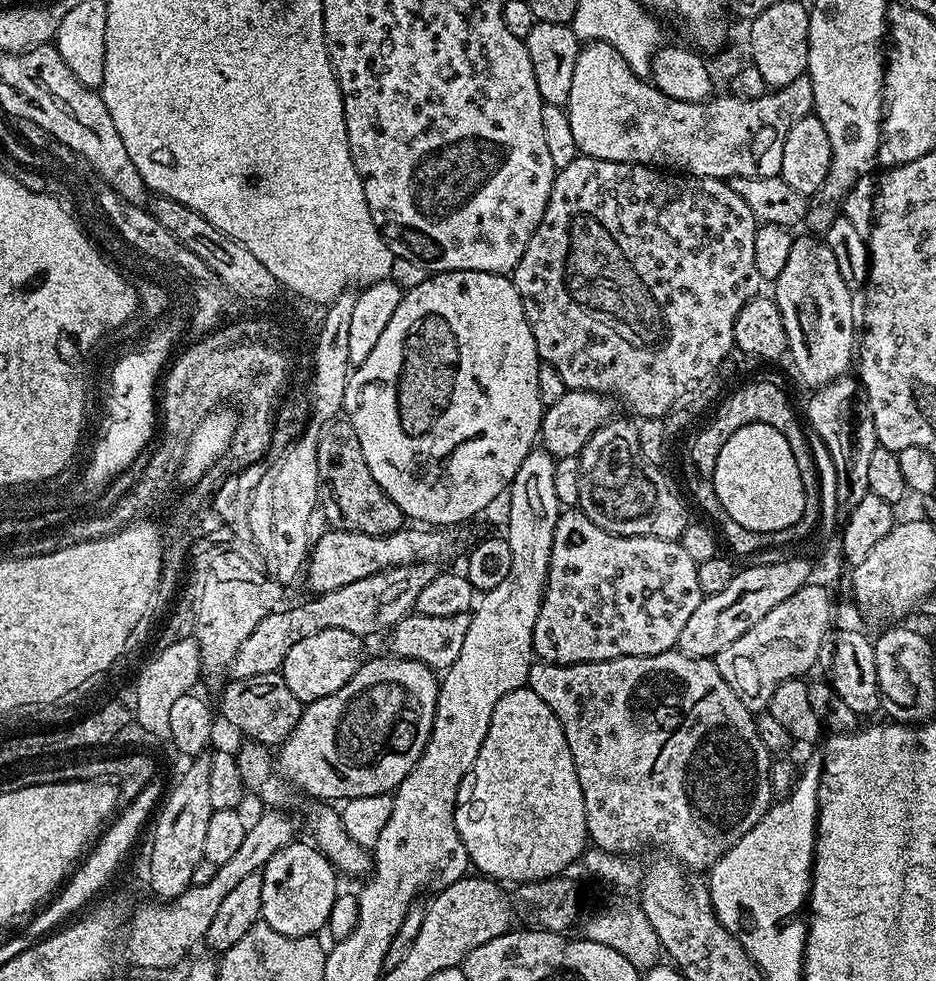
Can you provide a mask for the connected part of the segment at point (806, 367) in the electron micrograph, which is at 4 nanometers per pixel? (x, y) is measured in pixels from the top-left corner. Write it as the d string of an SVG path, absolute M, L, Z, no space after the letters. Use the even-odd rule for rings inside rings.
M804 234L801 240L800 237L793 239L790 254L786 257L786 266L774 281L774 288L774 299L782 314L782 326L786 326L787 355L792 356L792 364L796 367L801 382L808 390L815 390L845 375L853 367L856 346L852 313L854 292L846 286L846 282L842 282L842 274L838 274L838 262L834 262L834 254L828 249L828 245L812 234Z

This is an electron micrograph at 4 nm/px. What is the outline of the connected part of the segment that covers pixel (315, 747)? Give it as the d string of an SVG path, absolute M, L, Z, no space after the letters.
M365 659L360 669L354 674L354 678L350 678L350 682L346 682L346 686L342 686L342 690L338 690L326 698L318 698L317 700L311 701L311 703L301 711L300 721L296 729L292 731L292 735L289 736L283 744L279 745L279 771L283 773L293 785L296 783L306 795L316 796L312 798L315 798L317 801L336 802L332 800L337 800L337 802L343 802L345 800L369 796L370 794L382 794L383 792L389 794L395 793L396 787L402 782L402 778L406 778L406 774L410 774L410 770L418 762L418 758L430 738L430 730L436 717L436 703L438 702L438 694L440 693L440 680L438 679L437 673L417 660L387 659L388 660Z

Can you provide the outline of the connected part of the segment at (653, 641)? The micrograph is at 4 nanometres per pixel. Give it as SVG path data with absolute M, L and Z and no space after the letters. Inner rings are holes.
M579 510L561 511L554 526L554 542L550 546L550 570L544 587L542 606L538 610L538 622L534 622L532 650L537 661L545 664L589 664L599 660L613 660L619 656L653 656L671 651L678 640L678 635L686 626L687 619L694 614L701 604L704 593L699 581L698 565L679 541L660 539L654 536L615 536L590 522Z

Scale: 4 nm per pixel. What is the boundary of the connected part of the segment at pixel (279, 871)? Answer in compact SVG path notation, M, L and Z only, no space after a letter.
M311 843L287 844L270 858L262 869L263 923L270 925L278 934L287 936L316 936L319 928L328 923L332 907L338 895L338 873L332 863Z

